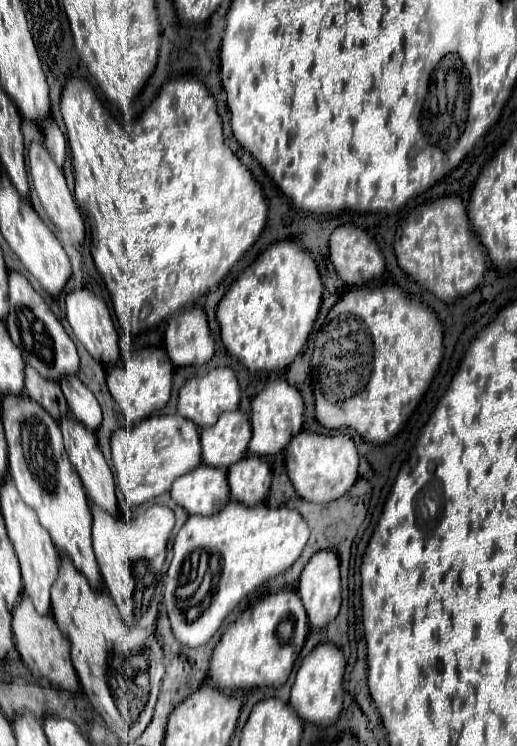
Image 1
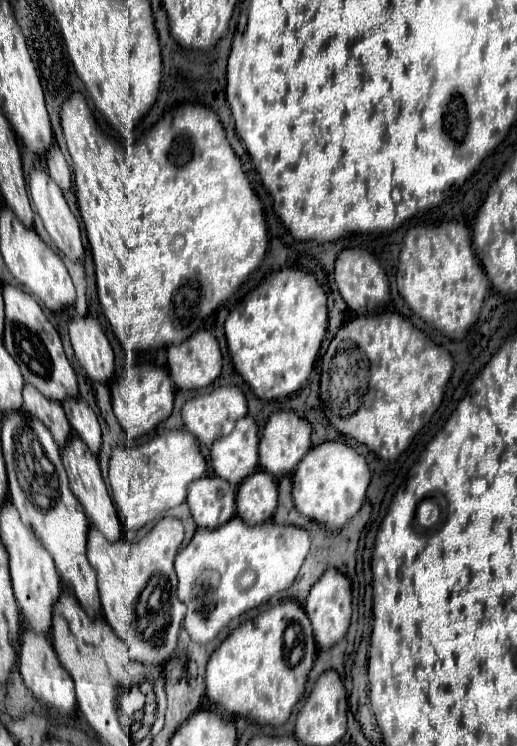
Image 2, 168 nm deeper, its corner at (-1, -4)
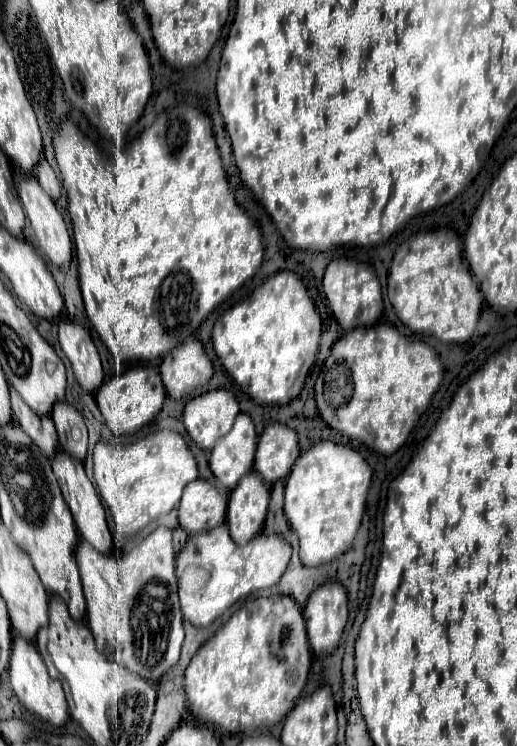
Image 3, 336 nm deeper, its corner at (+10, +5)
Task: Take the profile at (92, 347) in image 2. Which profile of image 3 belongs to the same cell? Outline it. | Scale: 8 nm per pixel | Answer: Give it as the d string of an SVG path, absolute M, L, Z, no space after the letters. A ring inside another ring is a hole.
M61 321L59 345L71 361L71 369L79 387L87 393L95 393L103 381L103 367L89 333L79 323Z

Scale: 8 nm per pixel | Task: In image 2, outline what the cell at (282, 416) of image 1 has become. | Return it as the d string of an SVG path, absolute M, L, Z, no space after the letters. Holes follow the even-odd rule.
M280 410L270 414L264 430L262 430L262 438L260 438L260 468L266 470L272 476L280 476L280 474L288 474L296 468L296 464L300 462L300 458L310 450L310 432L312 426L306 418L300 418L294 410Z

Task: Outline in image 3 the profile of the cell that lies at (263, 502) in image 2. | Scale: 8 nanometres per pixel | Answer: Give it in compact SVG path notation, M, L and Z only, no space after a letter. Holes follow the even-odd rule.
M251 471L249 475L245 475L245 479L241 479L241 483L231 491L229 497L227 527L235 543L245 545L263 531L267 505L269 487L261 479L261 475Z

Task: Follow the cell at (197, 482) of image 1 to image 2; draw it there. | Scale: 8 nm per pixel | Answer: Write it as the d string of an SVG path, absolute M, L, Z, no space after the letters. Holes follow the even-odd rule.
M204 476L188 486L186 504L198 528L218 528L236 514L236 488L216 476Z

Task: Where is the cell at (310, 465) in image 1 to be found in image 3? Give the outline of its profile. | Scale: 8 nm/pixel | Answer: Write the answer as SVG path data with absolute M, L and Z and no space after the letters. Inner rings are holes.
M331 441L315 443L303 453L285 481L285 515L299 539L299 557L305 567L331 563L351 551L367 507L371 467L353 449Z

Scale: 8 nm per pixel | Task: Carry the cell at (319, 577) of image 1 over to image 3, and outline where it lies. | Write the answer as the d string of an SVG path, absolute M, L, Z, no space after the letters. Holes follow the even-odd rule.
M335 581L317 587L305 605L303 617L313 653L317 657L331 655L339 647L349 617L345 587Z

